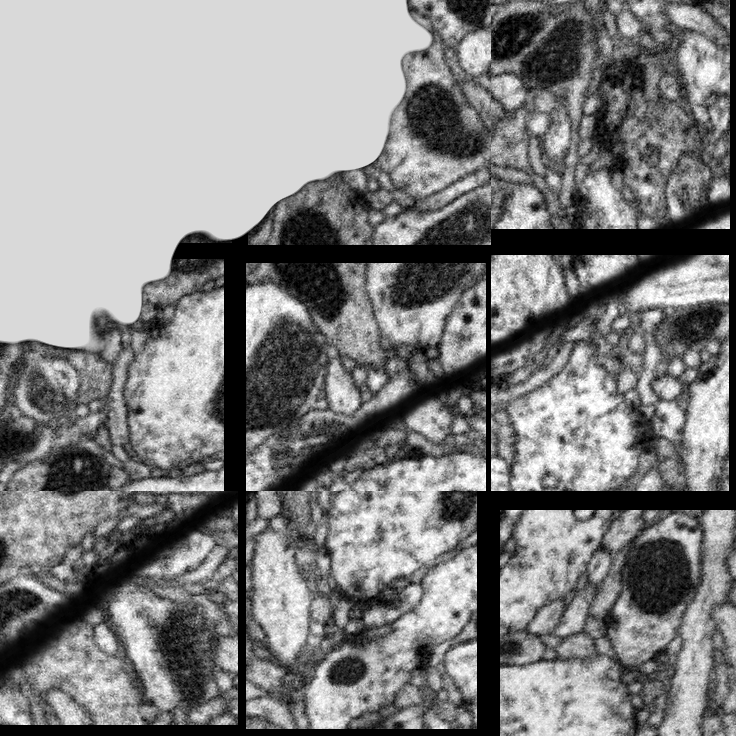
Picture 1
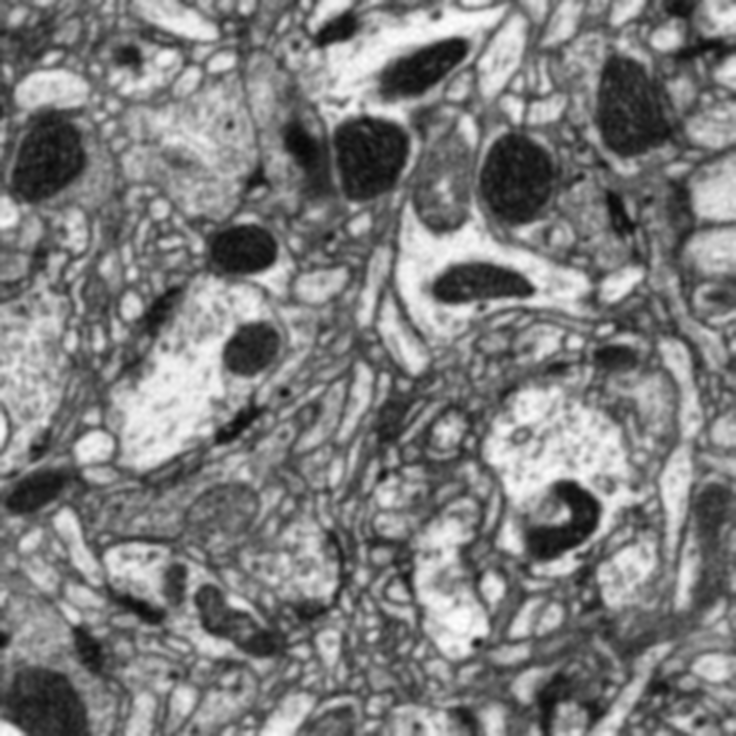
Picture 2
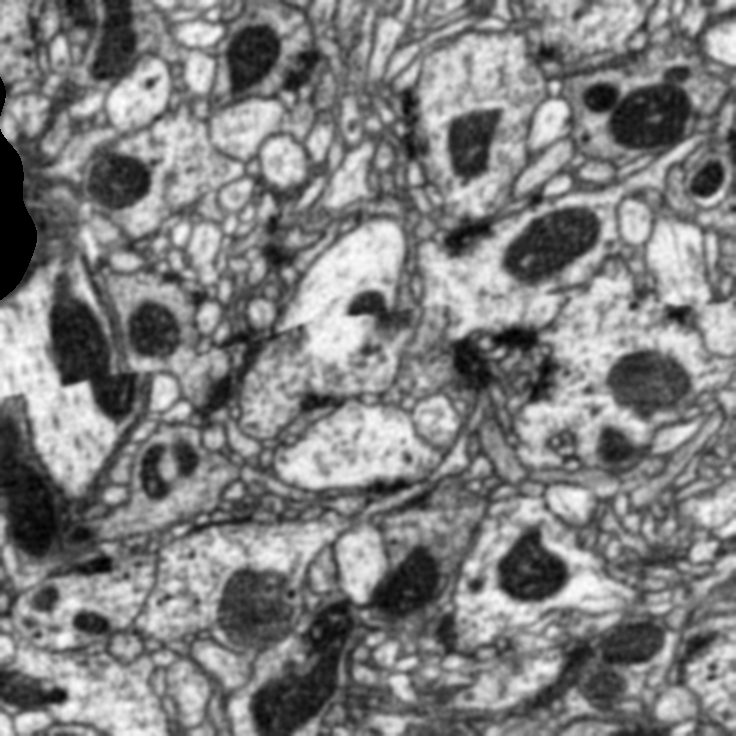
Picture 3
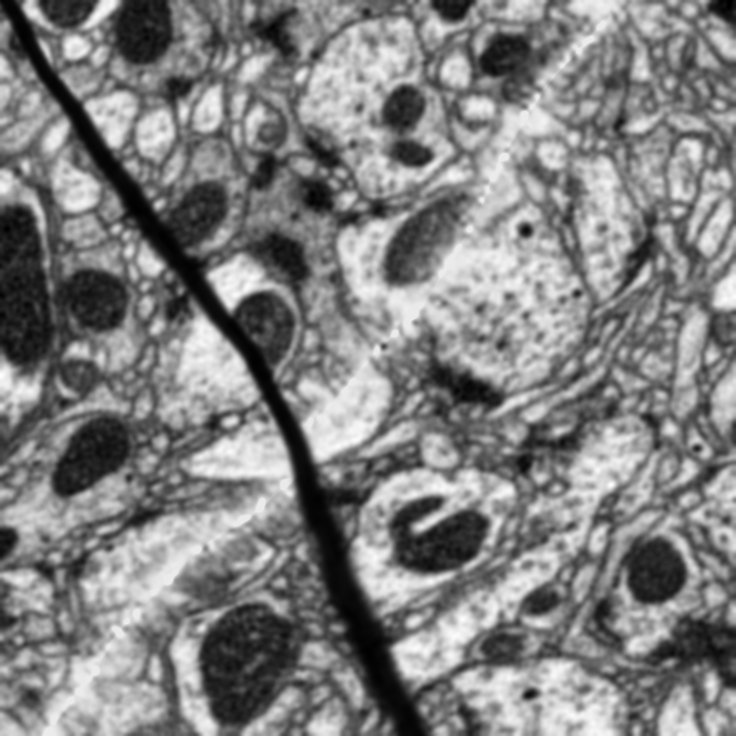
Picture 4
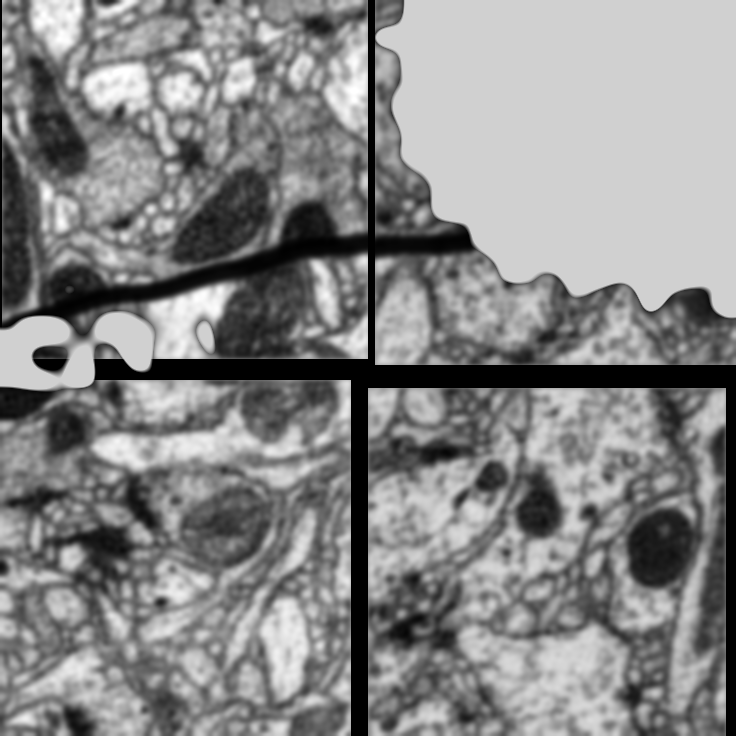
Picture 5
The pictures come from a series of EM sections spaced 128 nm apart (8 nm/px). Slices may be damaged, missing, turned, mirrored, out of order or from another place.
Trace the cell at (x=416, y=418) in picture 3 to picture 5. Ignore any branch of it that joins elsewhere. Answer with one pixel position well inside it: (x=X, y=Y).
(x=327, y=300)

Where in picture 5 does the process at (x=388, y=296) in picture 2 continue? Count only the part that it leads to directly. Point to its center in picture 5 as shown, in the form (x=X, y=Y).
(x=425, y=403)

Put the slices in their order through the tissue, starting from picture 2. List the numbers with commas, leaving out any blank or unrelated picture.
2, 5, 1, 4, 3

